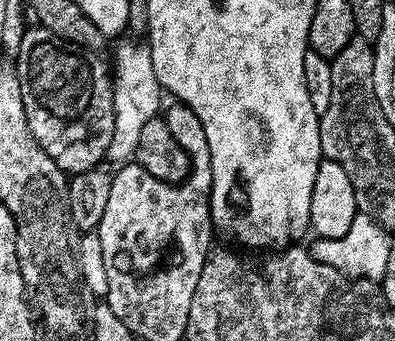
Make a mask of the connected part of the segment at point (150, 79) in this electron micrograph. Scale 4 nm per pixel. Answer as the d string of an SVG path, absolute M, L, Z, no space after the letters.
M132 39L136 41L126 41L120 44L115 53L114 61L112 63L112 77L113 88L112 98L114 99L114 137L110 141L110 147L107 148L110 161L114 161L116 165L125 164L129 162L136 154L138 147L139 134L146 123L156 117L161 112L162 99L164 99L164 92L161 85L158 83L158 77L154 72L153 59L150 58L150 49L147 42Z

